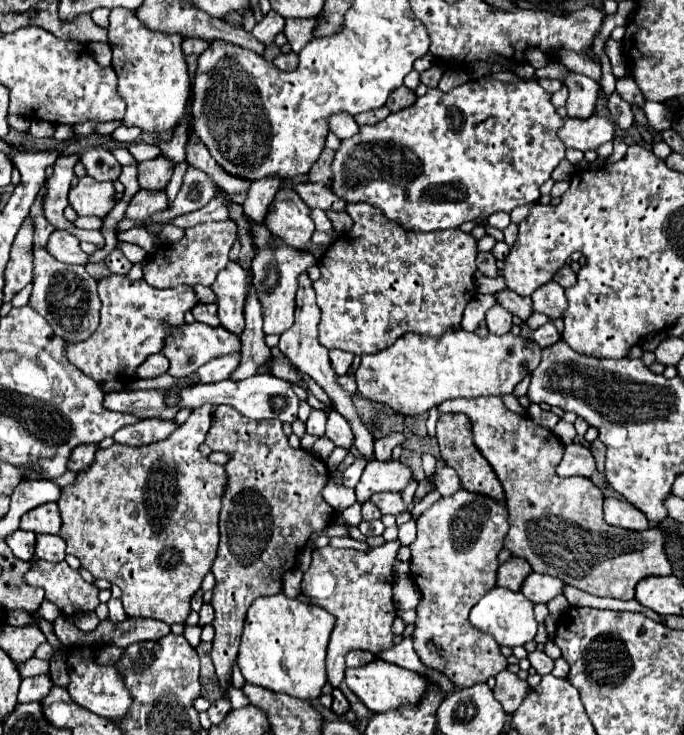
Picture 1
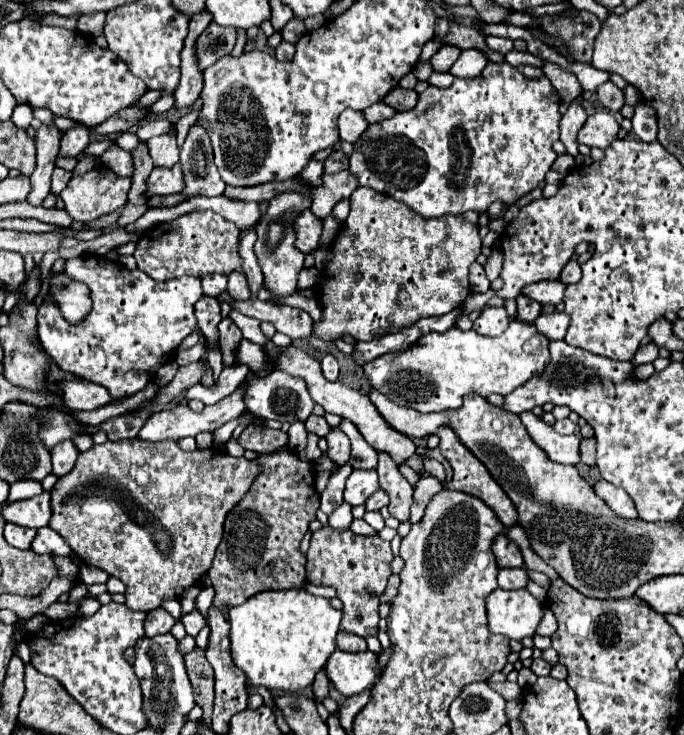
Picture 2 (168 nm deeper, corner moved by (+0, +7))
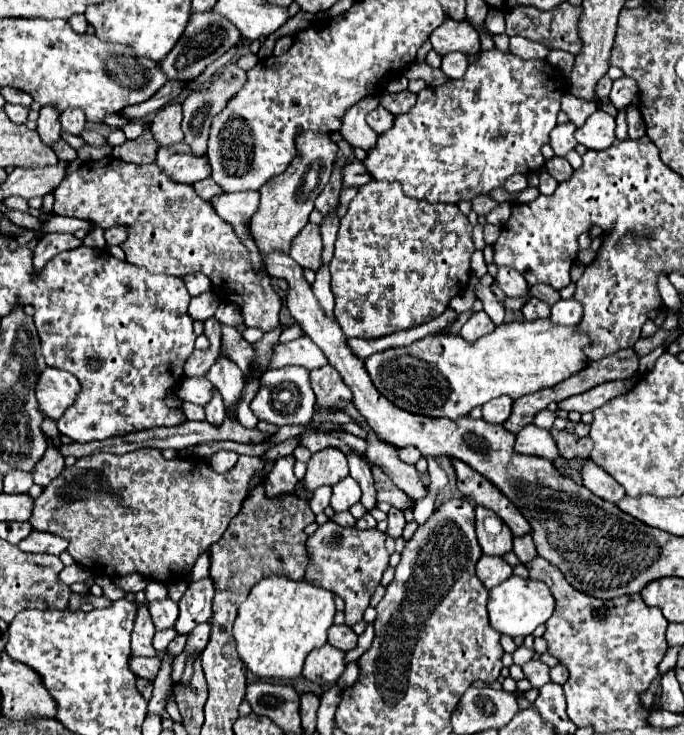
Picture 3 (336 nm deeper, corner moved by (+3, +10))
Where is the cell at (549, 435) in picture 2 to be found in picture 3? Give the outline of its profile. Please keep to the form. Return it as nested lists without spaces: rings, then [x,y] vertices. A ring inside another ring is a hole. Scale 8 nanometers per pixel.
[[[535,424],[523,426],[523,430],[517,434],[515,450],[517,450],[519,454],[541,456],[541,458],[547,458],[547,460],[557,460],[557,458],[559,458],[557,442],[555,442],[551,430],[539,428],[539,426],[535,426]]]

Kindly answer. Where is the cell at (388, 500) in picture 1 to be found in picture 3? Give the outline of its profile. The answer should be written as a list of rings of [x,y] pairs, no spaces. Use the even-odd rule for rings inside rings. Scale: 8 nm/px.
[[[391,508],[387,516],[389,516],[389,518],[387,518],[387,520],[389,520],[387,534],[389,534],[389,536],[393,536],[393,538],[401,536],[401,532],[403,532],[403,528],[405,528],[405,518],[403,518],[403,512],[401,512],[401,510],[397,510],[397,508]]]

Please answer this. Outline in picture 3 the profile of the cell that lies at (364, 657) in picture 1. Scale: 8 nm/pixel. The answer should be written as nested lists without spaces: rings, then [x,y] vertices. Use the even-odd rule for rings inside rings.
[[[333,624],[331,630],[329,630],[329,644],[339,648],[339,650],[343,650],[343,652],[355,648],[357,646],[357,638],[359,636],[349,626],[345,626],[345,624],[341,624],[341,626]]]

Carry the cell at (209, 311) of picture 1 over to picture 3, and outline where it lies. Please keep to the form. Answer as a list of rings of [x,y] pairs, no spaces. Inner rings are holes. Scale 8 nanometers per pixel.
[[[203,292],[201,296],[195,296],[191,298],[191,304],[189,304],[189,316],[193,320],[199,320],[199,322],[205,322],[207,318],[211,318],[215,314],[219,306],[219,298],[213,294],[213,292]]]

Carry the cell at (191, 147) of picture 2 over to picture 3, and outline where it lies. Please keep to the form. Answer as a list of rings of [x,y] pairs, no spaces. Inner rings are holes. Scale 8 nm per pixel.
[[[229,62],[223,72],[203,90],[195,90],[187,96],[187,100],[183,102],[183,132],[185,132],[185,144],[191,148],[191,152],[195,156],[205,156],[207,154],[207,140],[209,140],[209,126],[215,114],[219,114],[219,110],[223,110],[223,106],[227,104],[227,100],[237,94],[241,90],[241,86],[245,84],[247,76],[245,70],[241,70],[235,62]]]

